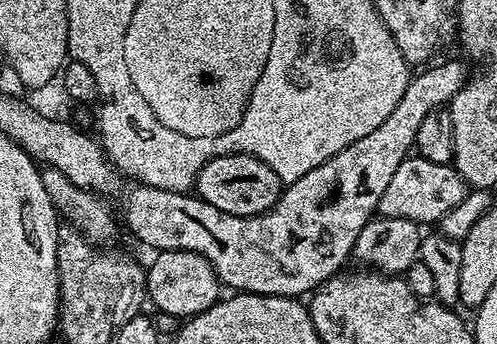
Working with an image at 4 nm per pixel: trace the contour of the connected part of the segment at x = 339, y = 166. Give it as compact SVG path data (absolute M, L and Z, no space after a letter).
M438 62L420 69L412 77L401 100L397 100L397 108L389 112L389 117L378 128L373 128L373 132L361 136L361 140L353 140L349 148L341 148L337 156L329 156L325 164L317 164L313 172L305 172L301 180L290 183L279 195L273 208L269 208L264 214L229 216L229 212L213 208L213 204L194 193L178 194L135 184L123 198L122 225L124 222L131 229L131 234L137 241L152 246L152 251L197 252L197 256L203 256L209 262L220 283L224 287L232 286L232 291L244 294L272 294L278 298L296 300L310 295L333 275L340 273L346 267L343 265L346 264L347 257L350 259L354 255L357 236L361 236L361 228L365 228L365 224L376 217L381 195L389 185L393 172L397 172L397 168L401 168L401 164L414 151L421 120L425 120L429 112L446 107L451 98L457 96L459 89L467 83L469 70L461 63Z

